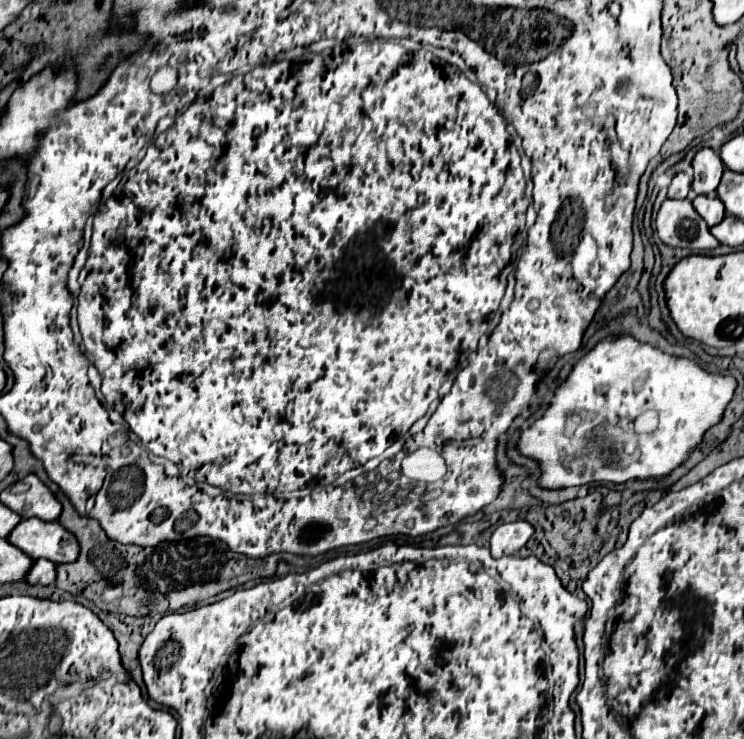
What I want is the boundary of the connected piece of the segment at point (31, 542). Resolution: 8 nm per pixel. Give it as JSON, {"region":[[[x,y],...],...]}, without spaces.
{"region":[[[39,518],[23,520],[7,540],[33,560],[47,558],[55,564],[67,564],[79,556],[77,538],[69,530],[63,530],[59,522],[43,522]]]}

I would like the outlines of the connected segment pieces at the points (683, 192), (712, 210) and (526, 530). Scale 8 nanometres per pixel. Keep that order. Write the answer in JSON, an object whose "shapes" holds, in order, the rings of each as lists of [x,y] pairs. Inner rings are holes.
{"shapes":[[[[685,172],[677,174],[671,182],[671,188],[669,188],[669,198],[673,200],[681,200],[681,198],[687,198],[689,194],[689,188],[691,188],[691,176],[687,176]]],[[[715,194],[713,196],[695,196],[693,208],[709,224],[709,228],[717,226],[725,218],[725,206]]],[[[525,520],[501,524],[491,536],[491,556],[501,558],[521,550],[533,536],[533,526]]]]}

